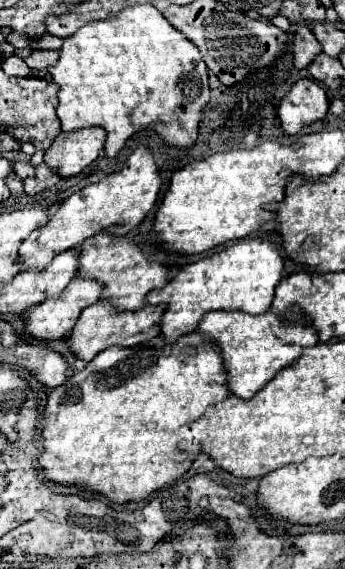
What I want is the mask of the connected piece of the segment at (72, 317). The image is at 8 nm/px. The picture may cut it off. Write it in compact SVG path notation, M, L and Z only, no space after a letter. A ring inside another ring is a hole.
M75 277L63 291L61 295L53 297L53 299L47 299L45 303L41 305L35 305L27 311L27 321L25 321L25 335L31 335L33 339L39 339L39 341L55 341L55 339L63 339L63 337L69 337L71 335L71 329L79 317L79 313L97 303L99 301L99 295L101 295L101 285L97 281L91 281L91 279L81 279L81 277Z

